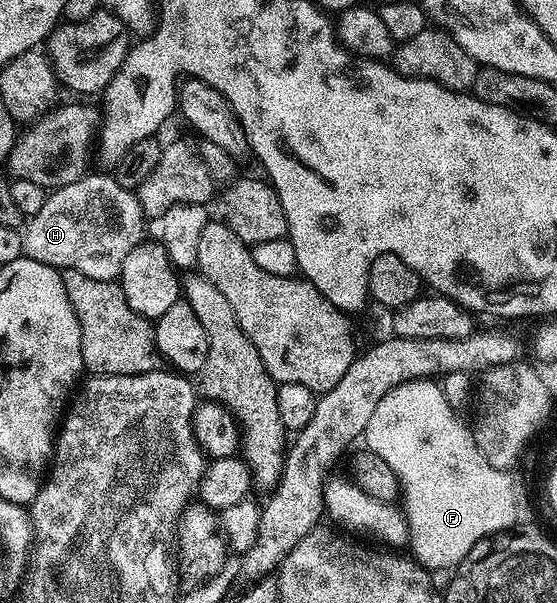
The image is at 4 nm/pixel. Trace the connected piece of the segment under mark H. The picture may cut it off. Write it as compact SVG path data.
M90 171L86 176L76 179L76 183L53 190L47 196L44 207L40 207L40 211L36 211L36 215L25 222L21 235L22 256L36 259L36 263L51 265L59 271L75 269L88 275L88 279L113 281L121 274L128 251L144 240L144 218L135 190L120 187L117 176L105 177L102 173Z

